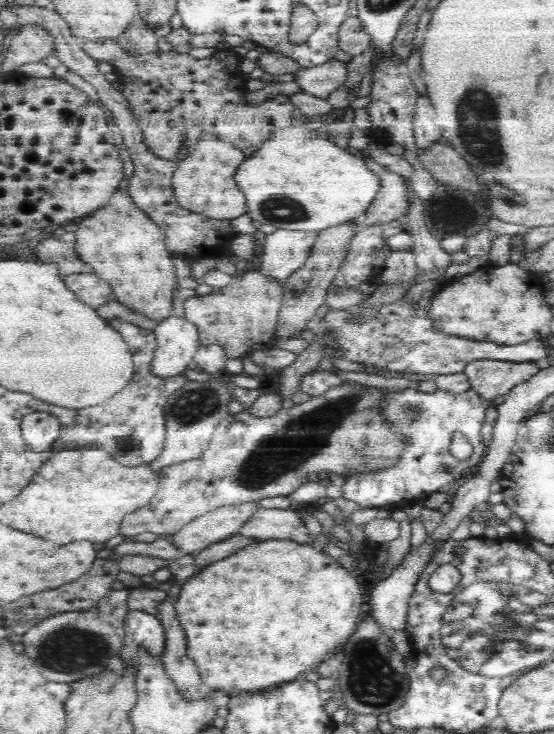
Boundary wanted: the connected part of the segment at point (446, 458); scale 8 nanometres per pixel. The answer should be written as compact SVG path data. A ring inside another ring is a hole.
M418 387L405 390L382 390L375 400L371 412L381 418L378 432L397 434L403 442L399 453L386 466L369 466L369 458L361 454L369 446L369 438L362 438L358 446L354 446L354 457L343 462L341 476L344 484L341 487L341 498L358 504L362 509L378 509L379 511L405 511L414 503L426 501L441 485L445 485L462 476L467 468L478 466L484 450L487 450L482 437L484 411L492 402L482 398L478 391L470 387L462 392L436 388L432 392L418 390ZM454 431L460 431L473 446L473 453L466 460L458 460L450 453L450 440Z

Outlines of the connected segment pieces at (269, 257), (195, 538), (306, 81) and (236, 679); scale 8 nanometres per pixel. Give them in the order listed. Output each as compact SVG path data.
M277 228L264 242L260 271L283 282L310 254L318 233L314 229Z
M257 502L239 506L226 506L212 510L204 516L188 522L169 538L178 554L194 556L208 546L239 535L240 528L258 510Z
M332 60L294 73L294 85L315 98L327 100L347 80L347 66Z
M291 538L256 540L256 542L236 550L234 554L230 554L222 562L216 562L216 564L208 566L206 570L202 570L176 596L176 611L178 611L178 617L182 620L182 624L186 628L186 634L188 634L187 656L196 660L198 670L200 670L199 675L202 682L208 686L208 689L222 688L222 690L230 694L230 697L233 697L236 692L242 692L242 690L255 691L258 688L274 688L274 686L279 686L282 683L300 679L303 674L312 669L310 666L315 666L320 664L322 660L328 660L328 658L333 657L334 654L332 652L334 650L338 652L347 643L350 636L354 634L365 612L362 587L362 578L358 574L354 575L354 573L343 568L336 562L334 557L322 552L320 548L301 544Z

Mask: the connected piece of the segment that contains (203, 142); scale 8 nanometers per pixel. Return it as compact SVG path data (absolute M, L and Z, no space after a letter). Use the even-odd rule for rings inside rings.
M210 129L204 130L200 140L186 148L186 154L176 160L171 185L178 204L188 210L219 219L238 218L246 213L244 195L233 181L234 172L244 158L244 153L235 144L218 139Z

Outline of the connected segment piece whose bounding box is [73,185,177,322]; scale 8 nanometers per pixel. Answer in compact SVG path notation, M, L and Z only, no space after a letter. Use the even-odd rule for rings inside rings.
M118 185L110 195L109 201L84 217L73 234L73 247L77 255L88 265L89 270L110 281L114 290L112 298L157 322L169 316L172 310L172 292L177 286L176 269L166 252L163 230L138 203L134 202L129 191L124 192Z

